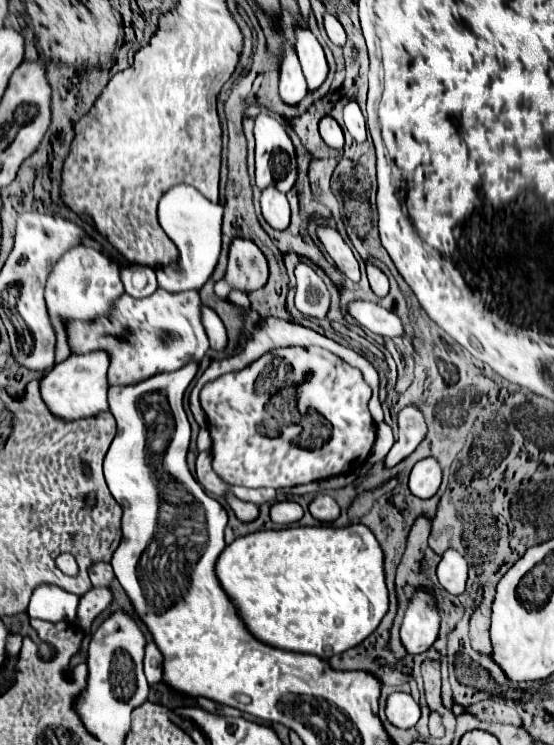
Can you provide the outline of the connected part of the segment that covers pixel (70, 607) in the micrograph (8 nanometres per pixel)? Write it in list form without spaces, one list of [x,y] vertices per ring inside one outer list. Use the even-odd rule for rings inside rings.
[[[41,585],[33,591],[27,613],[29,617],[37,617],[51,623],[73,621],[73,617],[77,614],[79,599],[77,595],[55,585]]]

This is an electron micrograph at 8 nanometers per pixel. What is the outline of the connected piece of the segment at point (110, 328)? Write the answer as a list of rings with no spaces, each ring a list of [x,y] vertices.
[[[157,289],[153,295],[143,299],[123,293],[113,301],[109,315],[101,315],[93,321],[65,321],[67,343],[71,353],[105,351],[109,357],[109,385],[133,385],[157,373],[175,371],[181,369],[181,365],[203,359],[209,349],[209,341],[201,329],[199,307],[201,299],[197,291],[169,293],[165,289]]]

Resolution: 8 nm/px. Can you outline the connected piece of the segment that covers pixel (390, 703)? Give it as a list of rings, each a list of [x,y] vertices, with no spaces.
[[[391,693],[387,699],[387,719],[399,729],[411,729],[419,721],[419,705],[409,693]]]

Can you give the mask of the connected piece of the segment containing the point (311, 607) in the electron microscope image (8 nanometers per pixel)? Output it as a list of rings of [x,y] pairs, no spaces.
[[[355,523],[349,527],[289,527],[289,529],[271,529],[271,531],[257,531],[245,537],[237,537],[231,545],[225,547],[225,551],[217,559],[217,579],[219,585],[225,593],[229,593],[229,601],[235,605],[239,619],[243,621],[245,627],[249,627],[249,633],[263,641],[265,645],[283,649],[283,651],[293,651],[293,653],[309,653],[317,655],[323,661],[329,661],[333,655],[339,655],[355,645],[359,645],[365,637],[369,637],[377,625],[381,623],[383,615],[389,609],[389,597],[387,597],[387,587],[385,587],[385,573],[383,573],[383,551],[375,539],[375,535],[369,531],[367,525]]]

